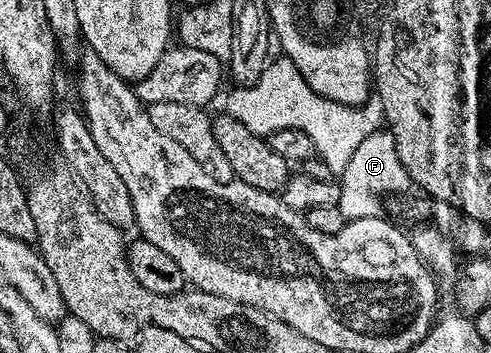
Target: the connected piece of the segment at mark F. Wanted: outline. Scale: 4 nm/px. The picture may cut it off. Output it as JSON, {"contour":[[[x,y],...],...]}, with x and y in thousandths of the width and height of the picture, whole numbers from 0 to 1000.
{"contour":[[[790,363],[758,374],[756,385],[729,411],[692,487],[688,518],[695,538],[686,584],[705,626],[772,615],[780,598],[778,550],[807,550],[837,530],[829,482],[809,439],[804,388]]]}

